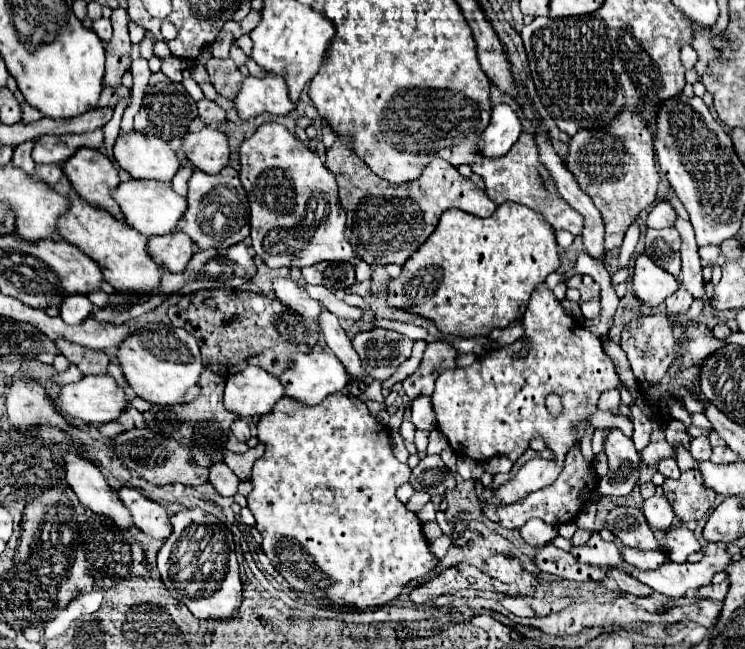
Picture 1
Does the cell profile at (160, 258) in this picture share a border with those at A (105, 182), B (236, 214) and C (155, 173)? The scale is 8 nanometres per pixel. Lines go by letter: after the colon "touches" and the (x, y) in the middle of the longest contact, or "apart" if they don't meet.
A: apart
B: touches (189, 237)
C: apart

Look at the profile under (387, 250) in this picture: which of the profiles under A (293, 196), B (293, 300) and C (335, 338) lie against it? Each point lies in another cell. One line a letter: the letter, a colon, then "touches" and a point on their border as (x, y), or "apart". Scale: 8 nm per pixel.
A: touches (341, 209)
B: apart
C: apart

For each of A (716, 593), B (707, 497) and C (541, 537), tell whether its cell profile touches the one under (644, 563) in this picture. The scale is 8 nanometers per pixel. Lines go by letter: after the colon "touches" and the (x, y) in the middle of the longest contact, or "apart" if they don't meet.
A: apart
B: apart
C: apart

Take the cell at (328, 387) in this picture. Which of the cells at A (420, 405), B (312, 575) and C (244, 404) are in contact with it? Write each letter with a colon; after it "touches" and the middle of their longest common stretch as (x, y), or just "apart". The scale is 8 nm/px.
A: apart
B: touches (311, 405)
C: touches (281, 385)

